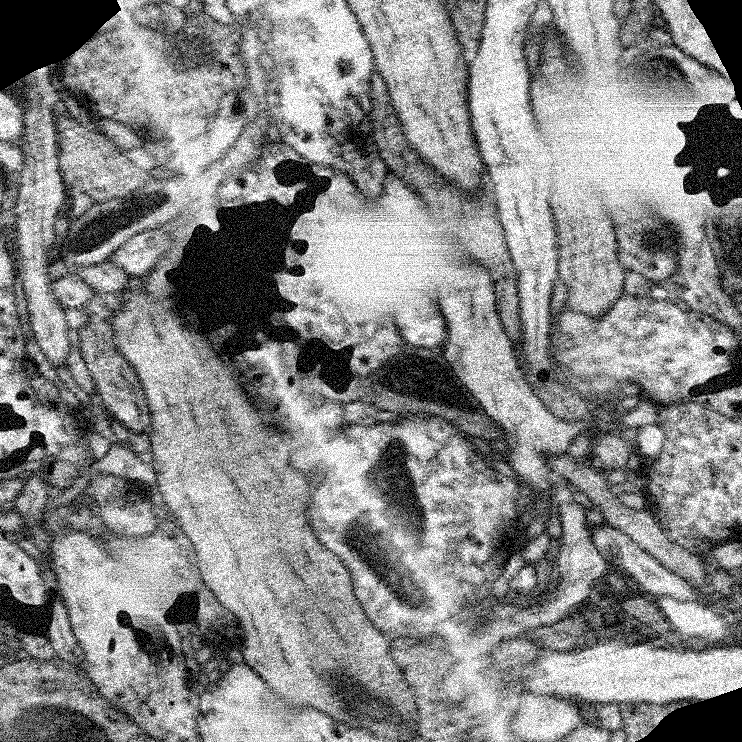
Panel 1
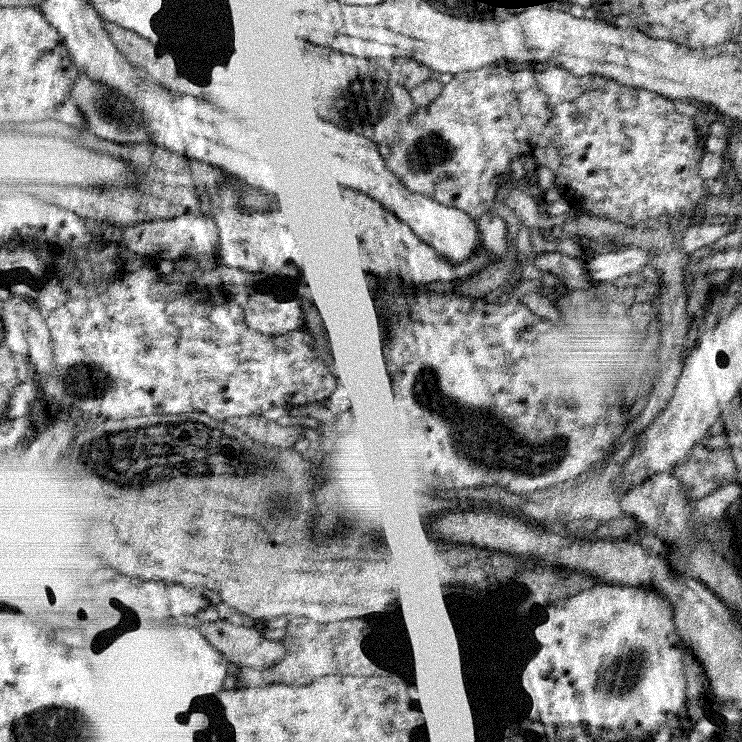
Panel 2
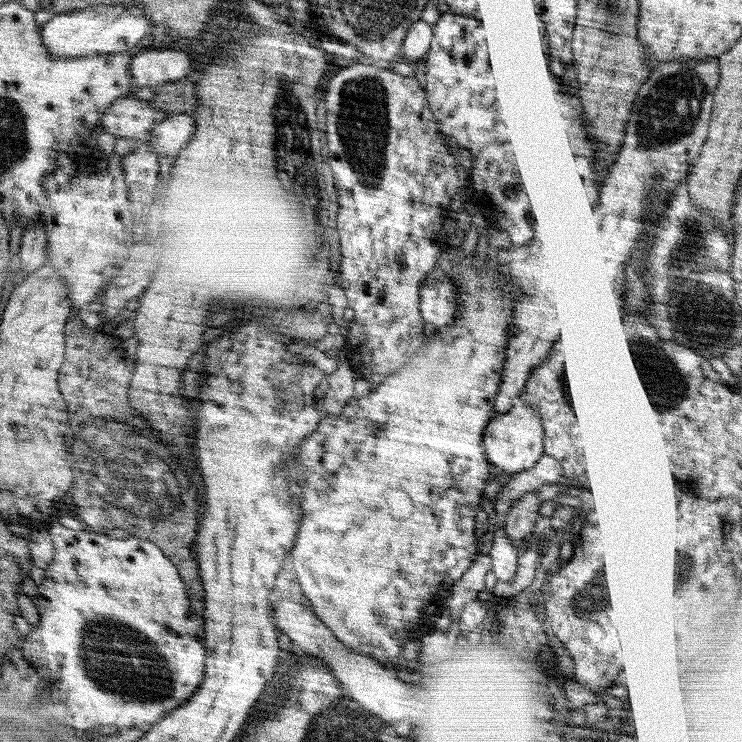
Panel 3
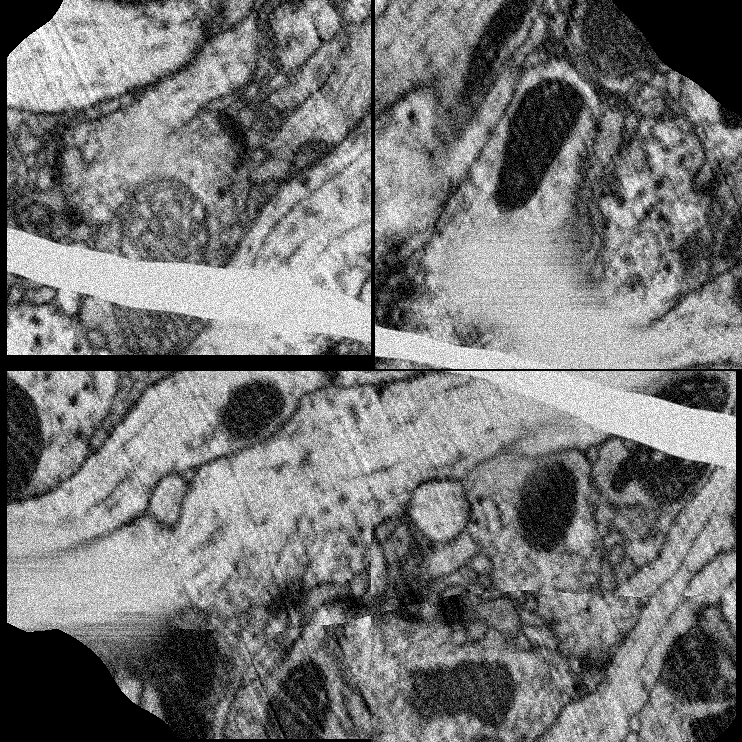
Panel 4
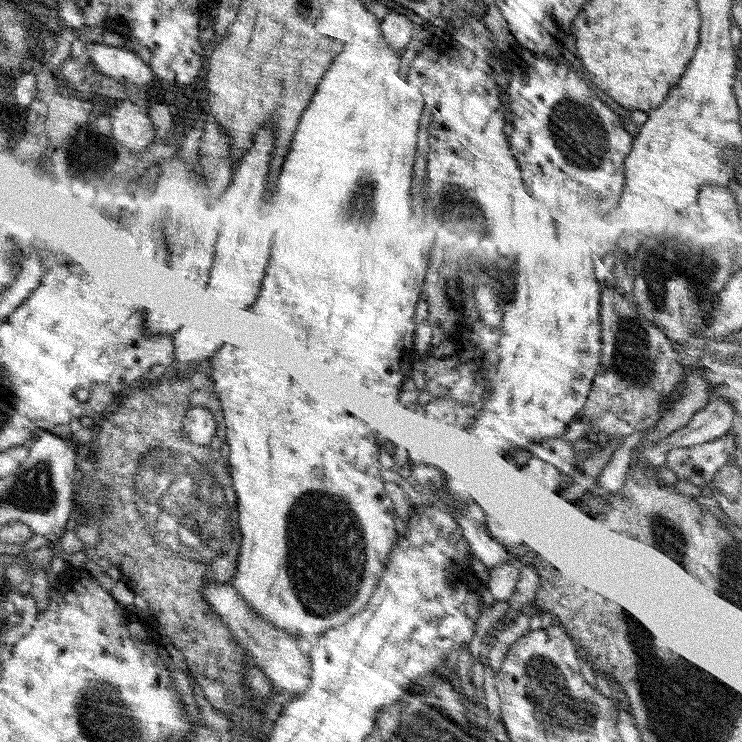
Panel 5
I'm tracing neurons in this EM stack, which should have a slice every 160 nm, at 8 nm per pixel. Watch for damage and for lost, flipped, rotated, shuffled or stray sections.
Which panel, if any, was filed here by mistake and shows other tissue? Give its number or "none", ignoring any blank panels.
none

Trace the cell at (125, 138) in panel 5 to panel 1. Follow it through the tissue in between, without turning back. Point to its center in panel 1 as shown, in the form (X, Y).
(72, 290)

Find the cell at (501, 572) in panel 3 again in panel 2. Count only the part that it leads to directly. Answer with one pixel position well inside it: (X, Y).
(603, 267)

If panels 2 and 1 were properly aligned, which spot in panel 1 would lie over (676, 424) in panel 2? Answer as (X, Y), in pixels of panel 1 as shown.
(499, 677)

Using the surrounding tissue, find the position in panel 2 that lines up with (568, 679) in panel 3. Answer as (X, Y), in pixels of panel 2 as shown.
(701, 225)

